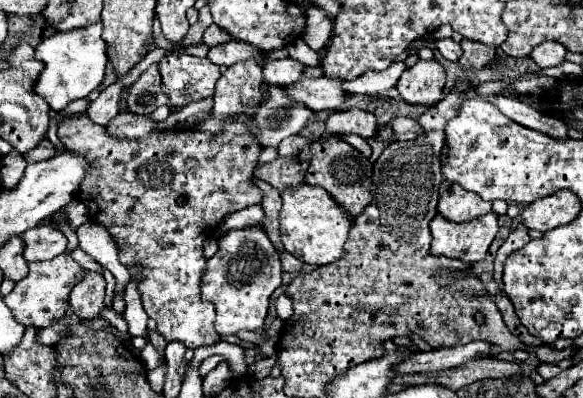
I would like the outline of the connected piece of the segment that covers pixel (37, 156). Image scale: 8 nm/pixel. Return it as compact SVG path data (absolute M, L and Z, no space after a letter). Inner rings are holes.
M41 140L41 144L37 144L37 148L33 148L33 152L25 152L25 162L39 162L39 160L47 160L49 156L53 156L53 144L49 140Z

